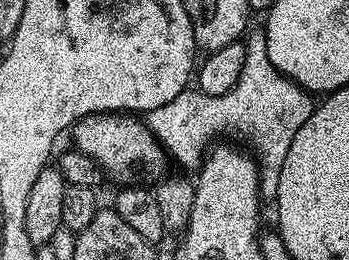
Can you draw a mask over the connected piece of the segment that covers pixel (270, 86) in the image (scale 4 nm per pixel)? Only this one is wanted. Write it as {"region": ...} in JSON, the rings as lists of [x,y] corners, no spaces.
{"region":[[[251,28],[245,38],[246,55],[244,67],[240,71],[240,79],[232,87],[232,90],[225,92],[224,95],[210,96],[204,95],[196,87],[188,87],[180,94],[176,95],[169,103],[154,108],[146,115],[146,122],[151,133],[157,138],[158,142],[166,150],[167,154],[186,170],[192,173],[198,172],[202,167],[204,154],[209,150],[214,140],[223,138],[222,135],[234,135],[242,139],[249,139],[254,150],[256,159],[259,163],[259,194],[273,200],[279,189],[280,170],[284,165],[285,156],[292,147],[292,142],[304,123],[308,121],[316,108],[313,96],[306,89],[300,88],[294,82],[288,80],[280,70],[272,63],[268,57],[268,43],[266,42],[265,28]]]}

